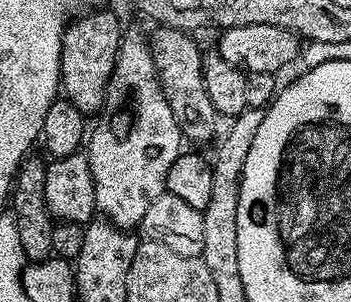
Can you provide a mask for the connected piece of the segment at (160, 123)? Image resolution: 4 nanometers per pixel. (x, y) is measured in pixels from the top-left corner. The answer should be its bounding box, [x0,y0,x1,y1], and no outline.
[85,28,184,230]

